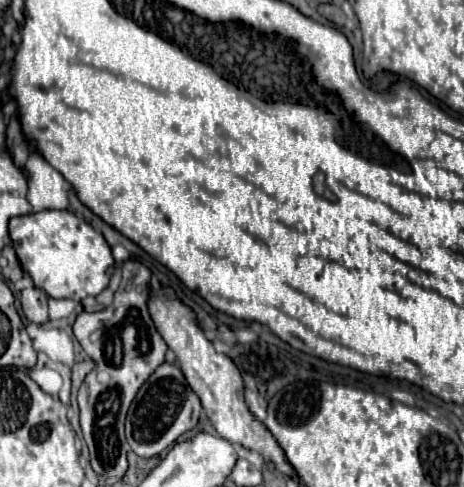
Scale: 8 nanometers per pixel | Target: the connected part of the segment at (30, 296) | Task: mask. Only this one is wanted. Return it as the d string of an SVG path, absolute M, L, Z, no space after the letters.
M36 287L24 289L22 297L20 297L20 305L22 305L22 311L30 323L44 325L50 321L50 317L48 317L48 295L42 289L36 289Z

